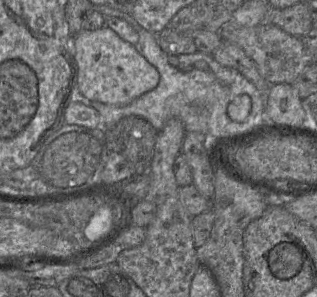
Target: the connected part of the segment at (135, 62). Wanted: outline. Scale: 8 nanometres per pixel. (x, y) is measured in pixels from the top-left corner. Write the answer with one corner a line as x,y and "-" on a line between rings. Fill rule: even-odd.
107,26
96,30
81,30
72,39
73,59
76,67
76,83
80,95
89,101
121,106
131,103
139,96
153,90
159,83
159,72
127,41

